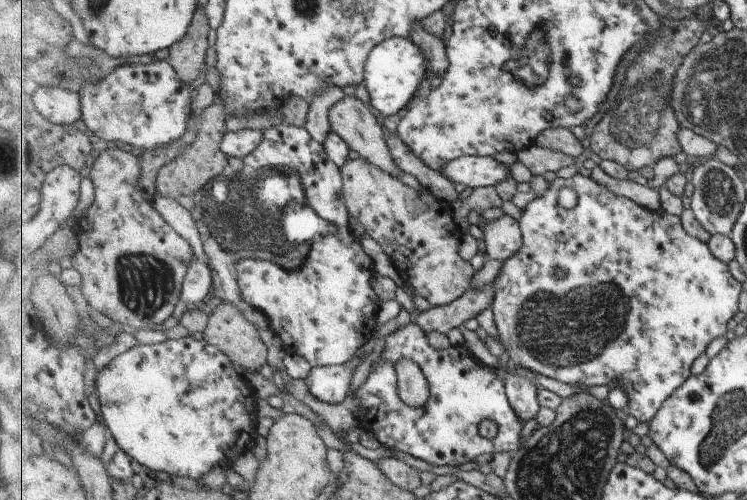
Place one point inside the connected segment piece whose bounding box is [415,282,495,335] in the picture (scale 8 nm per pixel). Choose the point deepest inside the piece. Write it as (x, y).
(441, 319)

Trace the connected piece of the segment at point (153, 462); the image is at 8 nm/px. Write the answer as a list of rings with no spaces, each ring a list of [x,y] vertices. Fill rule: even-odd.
[[[193,336],[179,340],[166,340],[163,343],[144,346],[138,344],[137,346],[127,350],[123,354],[117,355],[110,361],[96,378],[96,390],[98,391],[98,399],[102,406],[102,415],[105,426],[111,432],[118,447],[122,449],[131,459],[137,463],[145,466],[145,468],[153,471],[159,477],[178,476],[187,477],[190,479],[199,479],[203,474],[213,470],[215,466],[227,468],[241,454],[253,451],[257,444],[259,434],[257,425],[259,417],[257,415],[257,393],[245,381],[244,377],[236,370],[235,363],[223,353],[217,346],[210,344],[205,338],[202,340],[195,340]]]

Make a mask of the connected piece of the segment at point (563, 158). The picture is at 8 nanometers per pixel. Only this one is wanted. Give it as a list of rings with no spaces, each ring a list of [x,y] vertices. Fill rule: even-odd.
[[[532,145],[517,154],[518,159],[534,175],[545,176],[547,172],[559,172],[565,166],[577,167],[579,160],[553,149]]]

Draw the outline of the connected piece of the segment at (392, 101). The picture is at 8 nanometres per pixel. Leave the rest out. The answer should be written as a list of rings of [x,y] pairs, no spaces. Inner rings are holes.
[[[390,37],[383,40],[369,54],[366,63],[364,86],[370,95],[371,106],[385,117],[401,112],[407,104],[415,100],[413,96],[419,90],[421,82],[426,80],[428,69],[430,66],[427,58],[413,39]]]

